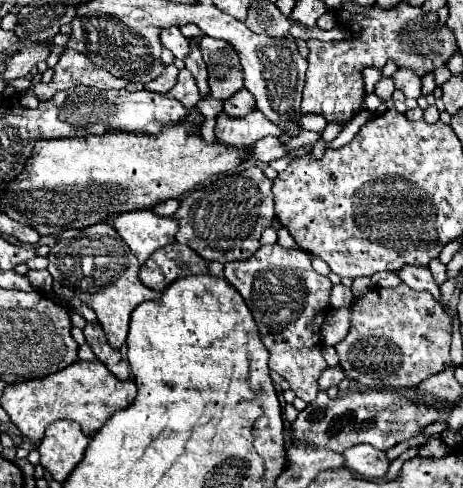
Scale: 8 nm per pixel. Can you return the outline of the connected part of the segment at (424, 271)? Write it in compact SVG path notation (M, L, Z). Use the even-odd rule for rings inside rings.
M405 266L405 270L397 270L397 276L399 276L401 282L405 282L409 288L429 290L429 292L433 292L435 298L439 298L439 286L435 284L435 280L433 280L429 268Z

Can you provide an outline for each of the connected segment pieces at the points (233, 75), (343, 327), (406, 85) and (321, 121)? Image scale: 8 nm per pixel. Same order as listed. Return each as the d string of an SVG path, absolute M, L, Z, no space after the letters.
M203 36L199 46L209 70L207 98L221 100L221 102L231 98L235 92L243 88L243 74L241 74L237 50L233 50L229 42L221 42L209 36Z
M343 306L337 310L329 310L321 328L321 342L335 346L337 342L341 342L349 330L349 310L353 310L351 306Z
M399 68L393 74L393 80L395 80L395 88L403 90L403 94L407 98L419 98L421 96L421 76L413 74L413 70Z
M303 114L303 118L301 118L301 128L305 128L305 130L313 130L313 132L321 134L325 130L325 126L327 126L325 118L321 118L317 114Z

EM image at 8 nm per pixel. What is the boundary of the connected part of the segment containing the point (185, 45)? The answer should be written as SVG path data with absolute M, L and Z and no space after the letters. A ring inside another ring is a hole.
M177 26L165 28L161 32L161 42L163 42L165 48L169 48L175 54L175 58L183 60L189 54L189 42L187 42L187 38L181 34L181 30Z

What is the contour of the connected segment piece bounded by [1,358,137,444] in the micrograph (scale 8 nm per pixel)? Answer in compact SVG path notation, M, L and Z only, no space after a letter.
M97 358L89 362L73 362L65 370L55 372L45 378L25 380L21 384L9 384L3 392L1 406L11 416L13 424L35 444L41 442L45 428L55 420L75 420L81 424L85 436L93 436L105 420L129 406L137 396L137 386L133 380L115 378Z

